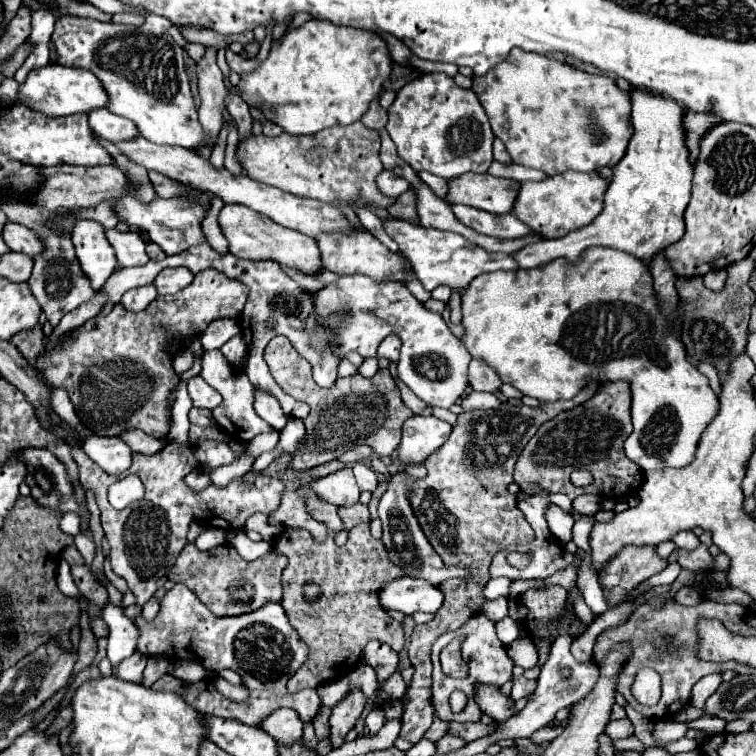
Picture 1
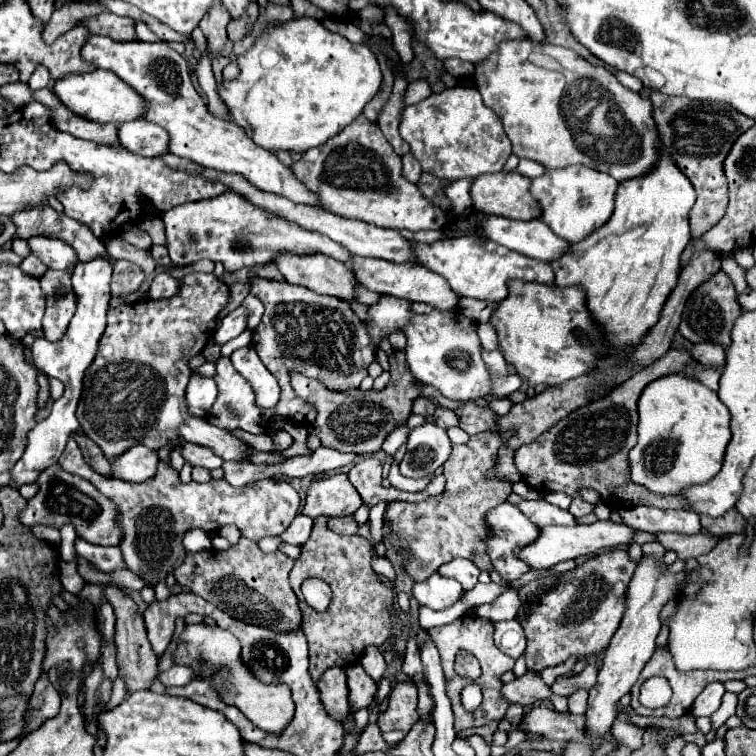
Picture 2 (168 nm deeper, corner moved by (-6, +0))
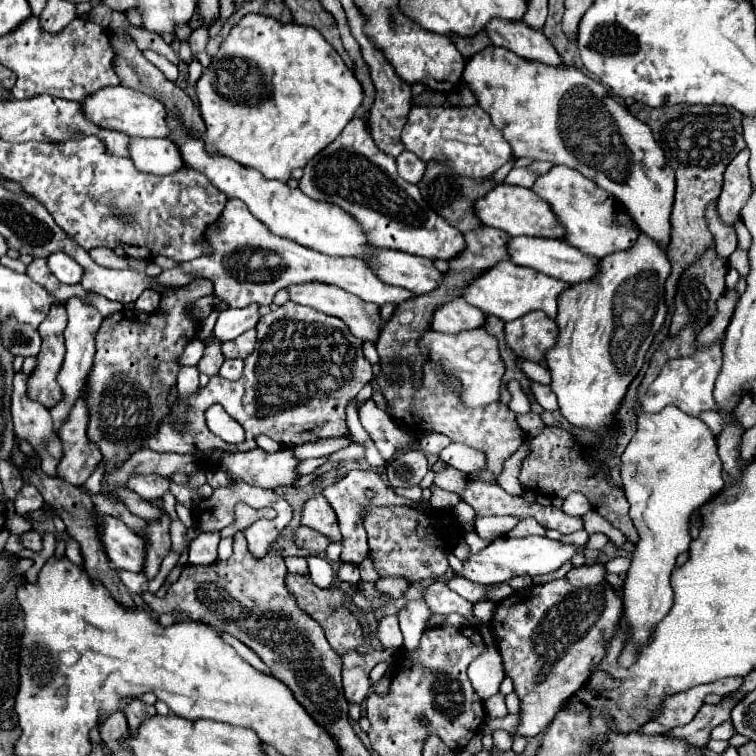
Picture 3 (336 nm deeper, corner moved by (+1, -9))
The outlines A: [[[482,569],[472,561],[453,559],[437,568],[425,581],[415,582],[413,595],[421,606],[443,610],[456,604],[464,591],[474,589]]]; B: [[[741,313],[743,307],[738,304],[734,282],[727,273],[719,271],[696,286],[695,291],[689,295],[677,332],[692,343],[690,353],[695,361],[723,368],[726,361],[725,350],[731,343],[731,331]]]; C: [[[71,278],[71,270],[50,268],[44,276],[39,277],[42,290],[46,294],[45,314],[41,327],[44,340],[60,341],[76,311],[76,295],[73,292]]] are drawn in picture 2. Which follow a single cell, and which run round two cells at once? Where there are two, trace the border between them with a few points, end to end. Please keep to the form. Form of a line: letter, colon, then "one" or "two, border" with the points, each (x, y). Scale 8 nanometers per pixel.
A: two, border (436, 571), (443, 576), (454, 578), (465, 590)
B: two, border (692, 344), (708, 340), (716, 342), (724, 350)
C: one

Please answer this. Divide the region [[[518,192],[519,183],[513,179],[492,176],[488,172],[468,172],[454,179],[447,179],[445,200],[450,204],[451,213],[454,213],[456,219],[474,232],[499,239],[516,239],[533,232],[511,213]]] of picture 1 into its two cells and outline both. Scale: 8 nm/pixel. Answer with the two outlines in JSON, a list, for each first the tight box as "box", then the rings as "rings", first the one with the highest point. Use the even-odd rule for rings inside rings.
[{"box":[445,172,519,215],"rings":[[[468,172],[447,179],[445,200],[450,206],[462,204],[501,215],[511,213],[518,192],[519,183],[513,179]]]},{"box":[451,204,533,239],"rings":[[[462,204],[451,205],[451,213],[454,213],[460,223],[473,229],[474,232],[499,239],[516,239],[533,232],[513,213],[497,215]]]}]

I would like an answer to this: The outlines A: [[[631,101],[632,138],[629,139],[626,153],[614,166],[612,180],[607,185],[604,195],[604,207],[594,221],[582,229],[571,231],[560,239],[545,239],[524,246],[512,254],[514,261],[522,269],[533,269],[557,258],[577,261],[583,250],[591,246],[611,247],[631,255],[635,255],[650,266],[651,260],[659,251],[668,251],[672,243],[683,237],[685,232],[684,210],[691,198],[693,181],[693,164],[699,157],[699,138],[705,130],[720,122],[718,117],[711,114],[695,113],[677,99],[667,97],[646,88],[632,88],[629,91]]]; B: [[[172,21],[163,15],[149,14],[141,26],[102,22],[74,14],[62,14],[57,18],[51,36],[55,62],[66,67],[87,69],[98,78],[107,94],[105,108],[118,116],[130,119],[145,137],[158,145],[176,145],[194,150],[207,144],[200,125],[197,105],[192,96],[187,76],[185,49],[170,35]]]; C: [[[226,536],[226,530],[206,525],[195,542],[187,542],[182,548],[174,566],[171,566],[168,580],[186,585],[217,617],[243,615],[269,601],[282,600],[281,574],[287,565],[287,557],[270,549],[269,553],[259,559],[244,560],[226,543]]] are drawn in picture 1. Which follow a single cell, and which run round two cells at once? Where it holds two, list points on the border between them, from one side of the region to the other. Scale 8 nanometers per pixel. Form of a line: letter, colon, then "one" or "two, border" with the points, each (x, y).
A: two, border (686, 107), (683, 118), (685, 145), (689, 152), (689, 159), (693, 163)
B: one
C: two, border (195, 542), (194, 544), (200, 549), (208, 549), (225, 543)

